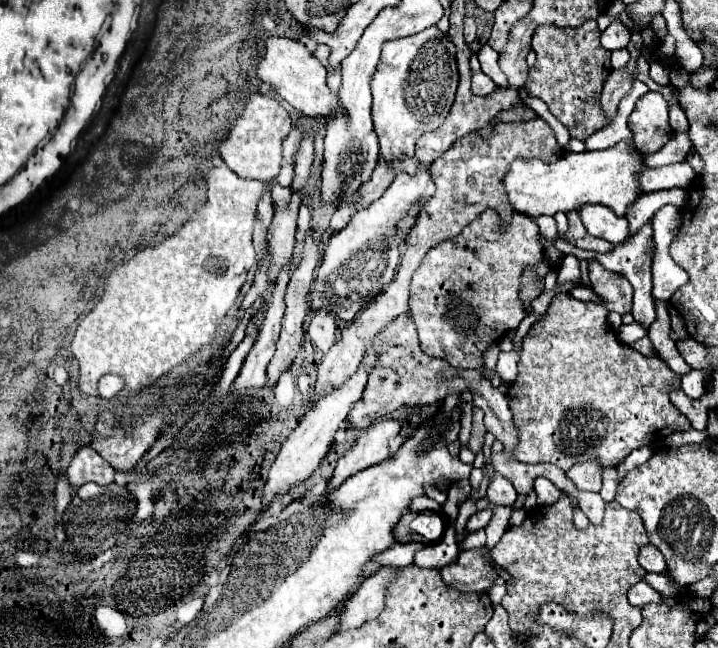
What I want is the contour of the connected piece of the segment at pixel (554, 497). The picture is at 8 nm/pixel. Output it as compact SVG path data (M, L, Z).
M538 477L536 483L534 483L534 491L536 491L536 497L538 497L538 505L552 505L560 499L560 491L550 483L546 481L544 477Z

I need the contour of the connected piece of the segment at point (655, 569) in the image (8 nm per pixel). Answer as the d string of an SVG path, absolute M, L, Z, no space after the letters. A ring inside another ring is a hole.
M650 543L640 549L638 561L648 573L662 573L666 569L662 553L658 553L658 549L654 549L654 545L650 545Z

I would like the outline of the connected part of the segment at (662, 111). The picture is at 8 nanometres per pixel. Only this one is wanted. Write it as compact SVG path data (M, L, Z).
M648 91L638 99L632 115L628 117L628 127L634 133L634 145L640 153L648 155L660 151L672 137L666 99L660 93Z

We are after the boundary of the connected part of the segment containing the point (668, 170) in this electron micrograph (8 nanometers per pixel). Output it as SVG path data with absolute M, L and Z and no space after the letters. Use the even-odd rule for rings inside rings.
M680 161L668 167L658 169L646 169L640 175L640 185L646 193L660 191L660 189L672 189L672 187L688 187L694 181L694 171L688 165L688 161Z

